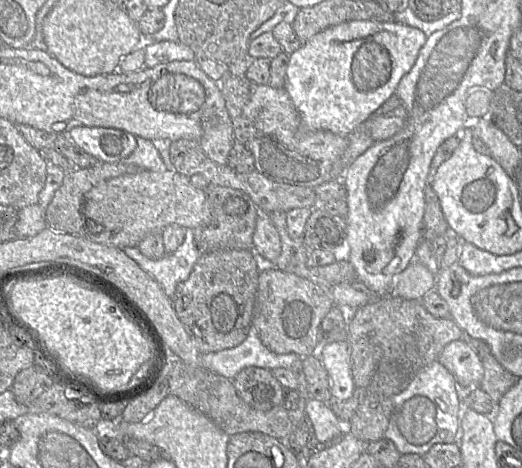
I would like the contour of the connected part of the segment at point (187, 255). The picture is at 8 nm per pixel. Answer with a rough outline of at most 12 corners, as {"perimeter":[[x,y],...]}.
{"perimeter":[[193,229],[161,259],[138,247],[120,249],[149,273],[171,299],[201,254]]}

